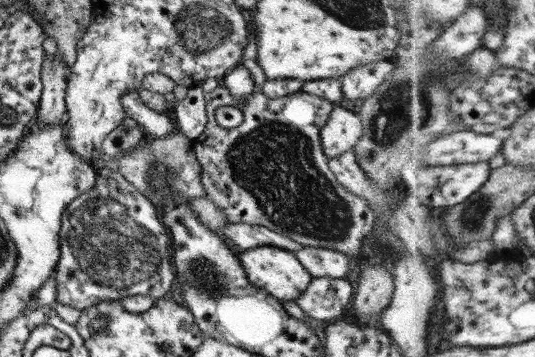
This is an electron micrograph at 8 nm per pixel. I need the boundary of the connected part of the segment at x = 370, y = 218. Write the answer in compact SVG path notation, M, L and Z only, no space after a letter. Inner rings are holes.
M221 84L212 91L203 92L203 98L207 122L203 133L191 141L192 149L201 167L200 183L204 195L224 213L228 224L258 225L300 245L336 249L348 256L359 255L362 239L377 223L377 217L370 210L366 198L348 192L328 169L319 132L334 103L301 89L274 99L267 98L257 90L249 96L232 97ZM225 106L238 106L242 110L243 120L240 125L234 128L218 126L214 119L215 112Z

